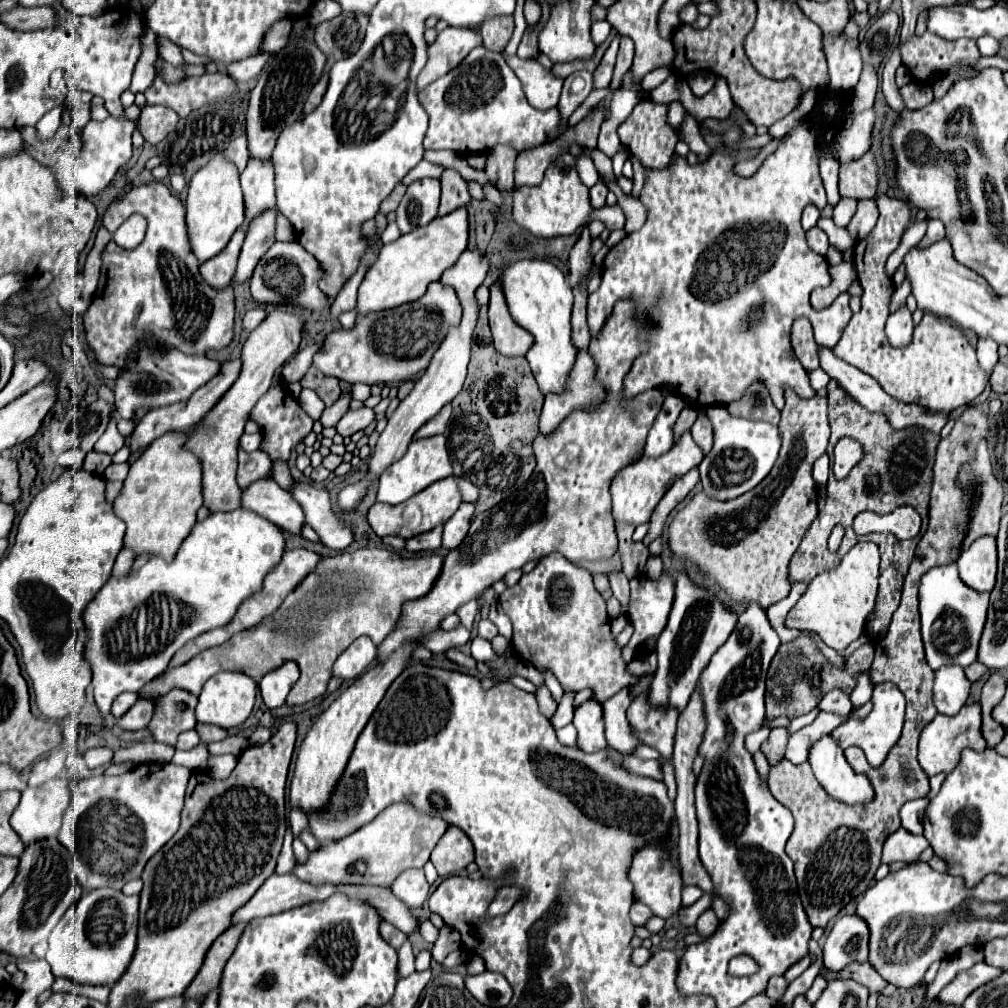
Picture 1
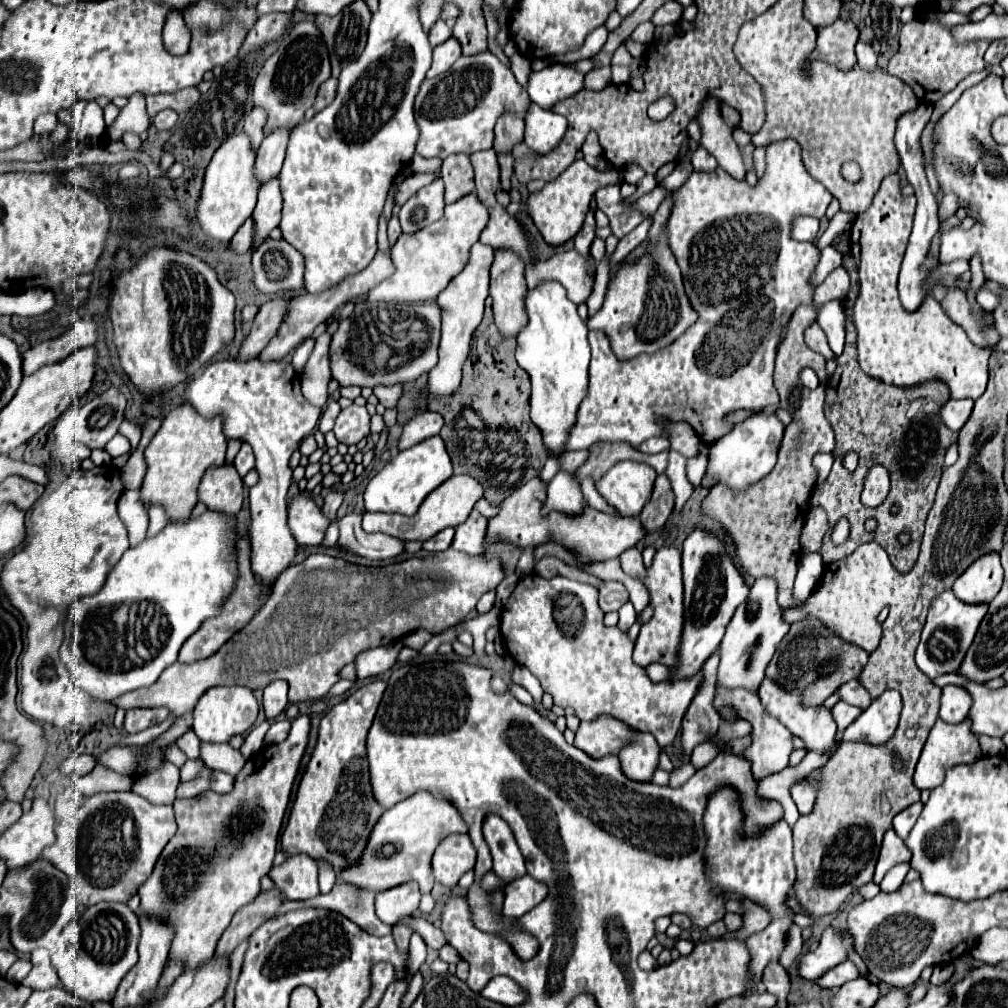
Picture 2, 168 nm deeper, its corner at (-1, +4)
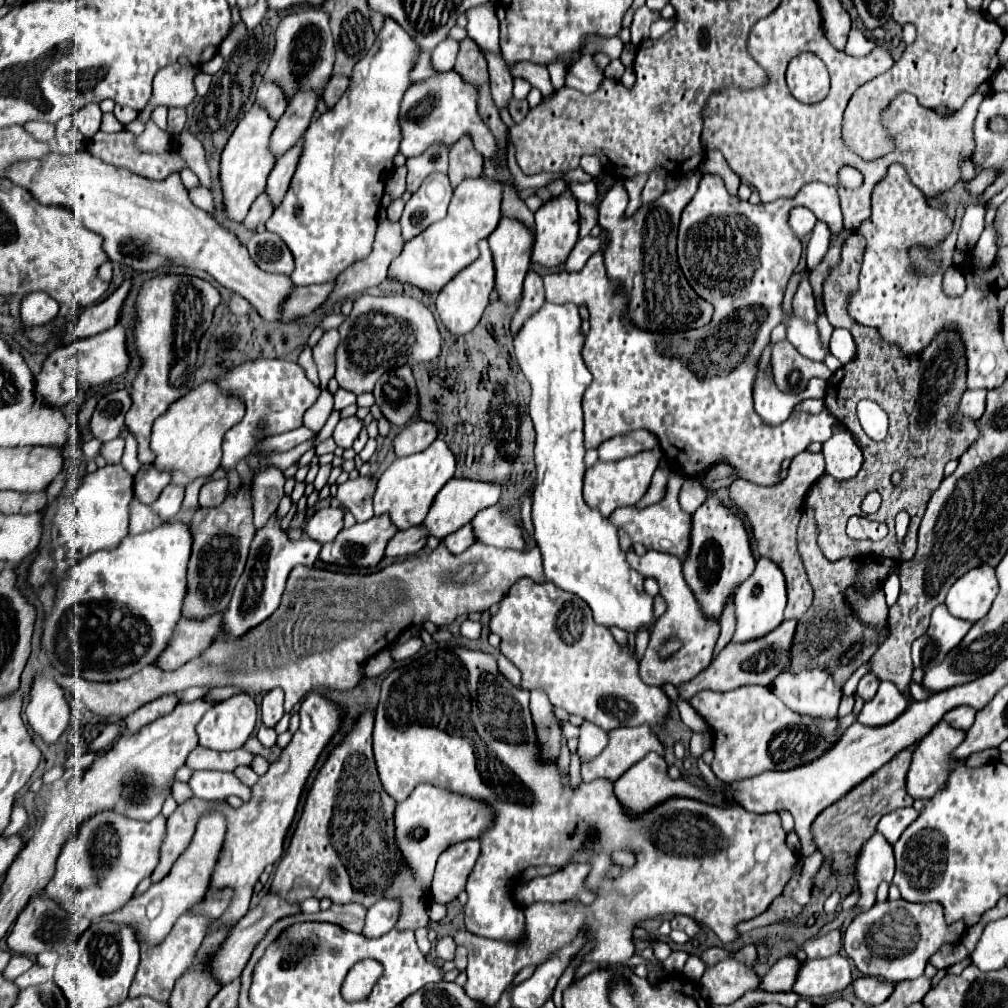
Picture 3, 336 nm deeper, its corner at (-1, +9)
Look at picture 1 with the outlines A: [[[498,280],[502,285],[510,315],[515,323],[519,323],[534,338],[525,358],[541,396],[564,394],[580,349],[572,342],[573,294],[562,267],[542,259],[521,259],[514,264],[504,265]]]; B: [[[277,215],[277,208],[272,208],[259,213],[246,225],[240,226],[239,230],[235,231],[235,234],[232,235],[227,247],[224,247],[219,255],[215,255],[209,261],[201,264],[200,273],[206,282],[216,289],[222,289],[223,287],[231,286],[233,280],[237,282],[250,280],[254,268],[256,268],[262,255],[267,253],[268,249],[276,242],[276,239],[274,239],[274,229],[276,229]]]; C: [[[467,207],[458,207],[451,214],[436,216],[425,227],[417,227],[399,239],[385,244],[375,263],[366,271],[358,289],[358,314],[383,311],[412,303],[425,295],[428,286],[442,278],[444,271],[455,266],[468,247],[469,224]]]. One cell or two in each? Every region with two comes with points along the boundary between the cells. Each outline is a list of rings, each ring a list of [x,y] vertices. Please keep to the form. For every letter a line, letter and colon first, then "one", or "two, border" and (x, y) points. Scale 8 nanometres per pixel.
A: one
B: two, border (246, 225), (240, 252), (233, 279)
C: one

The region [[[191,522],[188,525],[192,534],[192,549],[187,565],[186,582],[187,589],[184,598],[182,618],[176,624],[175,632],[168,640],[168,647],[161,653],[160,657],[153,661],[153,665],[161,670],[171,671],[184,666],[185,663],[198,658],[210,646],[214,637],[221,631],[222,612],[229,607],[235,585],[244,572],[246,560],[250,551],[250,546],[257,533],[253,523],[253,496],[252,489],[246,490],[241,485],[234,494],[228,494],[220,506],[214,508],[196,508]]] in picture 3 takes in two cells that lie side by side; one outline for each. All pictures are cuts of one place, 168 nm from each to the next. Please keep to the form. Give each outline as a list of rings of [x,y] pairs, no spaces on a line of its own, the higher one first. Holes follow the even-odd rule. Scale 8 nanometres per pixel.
[[[241,485],[234,494],[228,494],[220,506],[214,508],[196,508],[188,525],[192,534],[192,549],[187,565],[187,589],[182,610],[183,619],[204,619],[213,614],[225,612],[229,607],[235,585],[244,572],[250,546],[257,533],[253,523],[252,489],[246,490]]]
[[[222,613],[204,619],[183,619],[176,624],[175,632],[168,640],[168,647],[153,665],[161,670],[171,671],[198,658],[210,646],[214,637],[221,631]]]

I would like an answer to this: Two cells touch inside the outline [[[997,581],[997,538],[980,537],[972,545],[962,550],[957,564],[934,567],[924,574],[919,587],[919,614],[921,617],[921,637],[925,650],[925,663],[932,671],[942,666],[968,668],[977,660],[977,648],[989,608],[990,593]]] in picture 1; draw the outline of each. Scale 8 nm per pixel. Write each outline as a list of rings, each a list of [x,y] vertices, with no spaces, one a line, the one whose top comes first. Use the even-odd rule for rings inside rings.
[[[980,537],[962,550],[957,575],[973,591],[991,593],[997,581],[997,538]]]
[[[957,564],[934,567],[924,574],[919,587],[919,614],[925,663],[932,671],[942,666],[968,668],[977,660],[977,648],[989,608],[990,593],[973,591],[961,583]]]

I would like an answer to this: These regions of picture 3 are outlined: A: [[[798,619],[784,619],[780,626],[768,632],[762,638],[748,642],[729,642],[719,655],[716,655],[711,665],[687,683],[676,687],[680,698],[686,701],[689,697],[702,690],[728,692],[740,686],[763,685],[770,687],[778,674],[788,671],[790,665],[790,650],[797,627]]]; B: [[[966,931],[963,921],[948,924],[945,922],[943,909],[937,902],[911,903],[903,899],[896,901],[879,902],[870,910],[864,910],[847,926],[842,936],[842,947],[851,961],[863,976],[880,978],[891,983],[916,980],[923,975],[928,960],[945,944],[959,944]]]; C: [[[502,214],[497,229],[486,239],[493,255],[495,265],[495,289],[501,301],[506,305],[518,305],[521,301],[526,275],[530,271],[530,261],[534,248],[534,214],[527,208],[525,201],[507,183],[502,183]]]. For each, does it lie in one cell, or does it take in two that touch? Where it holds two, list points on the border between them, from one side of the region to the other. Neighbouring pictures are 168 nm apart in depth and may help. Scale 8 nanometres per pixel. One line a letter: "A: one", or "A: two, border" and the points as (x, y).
A: one
B: one
C: two, border (502, 217), (512, 217), (515, 220), (519, 220), (532, 232)

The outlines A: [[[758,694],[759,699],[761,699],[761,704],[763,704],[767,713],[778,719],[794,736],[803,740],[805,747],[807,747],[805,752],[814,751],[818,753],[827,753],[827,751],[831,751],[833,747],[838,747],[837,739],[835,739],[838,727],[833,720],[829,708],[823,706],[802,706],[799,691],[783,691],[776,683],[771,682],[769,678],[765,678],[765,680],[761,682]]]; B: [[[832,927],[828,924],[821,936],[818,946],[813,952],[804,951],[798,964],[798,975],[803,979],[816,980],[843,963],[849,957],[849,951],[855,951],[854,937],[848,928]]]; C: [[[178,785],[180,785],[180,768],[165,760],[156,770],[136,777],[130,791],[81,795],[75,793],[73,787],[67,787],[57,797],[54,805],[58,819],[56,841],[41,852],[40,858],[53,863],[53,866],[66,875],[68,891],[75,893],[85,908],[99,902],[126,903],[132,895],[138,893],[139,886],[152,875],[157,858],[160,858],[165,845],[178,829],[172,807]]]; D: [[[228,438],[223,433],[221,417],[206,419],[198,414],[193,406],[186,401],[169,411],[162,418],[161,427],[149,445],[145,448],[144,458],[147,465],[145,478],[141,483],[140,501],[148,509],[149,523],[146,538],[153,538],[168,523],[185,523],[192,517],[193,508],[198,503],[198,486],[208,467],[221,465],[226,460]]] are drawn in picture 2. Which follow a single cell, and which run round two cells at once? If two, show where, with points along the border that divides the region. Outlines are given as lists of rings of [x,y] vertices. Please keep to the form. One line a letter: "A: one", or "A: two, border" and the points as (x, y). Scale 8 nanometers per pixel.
A: one
B: one
C: two, border (131, 790), (154, 803), (171, 804)
D: two, border (148, 510), (152, 505), (159, 505), (164, 510), (165, 518), (168, 522)

